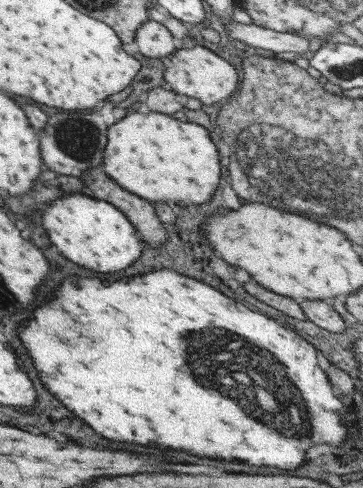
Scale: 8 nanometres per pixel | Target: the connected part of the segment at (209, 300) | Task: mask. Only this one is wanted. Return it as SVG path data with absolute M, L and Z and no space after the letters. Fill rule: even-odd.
M161 269L161 271L153 271L149 275L139 275L139 277L125 277L125 279L119 279L119 281L101 281L101 279L85 279L85 277L67 277L63 281L63 285L57 289L57 293L53 295L51 301L45 301L39 309L35 309L33 317L27 319L27 321L21 321L19 325L19 337L23 341L23 345L29 349L29 355L41 375L41 381L49 387L49 391L69 409L73 411L77 417L81 417L83 421L87 421L99 435L103 435L105 439L111 439L111 441L127 441L127 443L139 443L139 445L151 445L151 443L157 443L157 445L163 445L163 447L169 447L169 449L179 449L179 451L185 451L185 453L193 453L197 457L211 457L211 459L223 459L223 461L249 461L251 465L267 465L267 467L279 467L279 469L297 469L303 465L303 459L305 459L305 451L313 445L331 445L331 447L341 447L341 443L347 439L347 427L343 427L343 419L347 417L347 409L343 405L343 401L339 401L333 393L333 387L331 387L331 381L327 379L324 370L321 369L319 363L317 362L317 349L307 342L303 337L299 336L295 331L291 330L290 327L283 327L283 323L277 323L273 317L267 317L266 315L261 315L257 311L251 311L247 309L245 305L241 303L235 303L233 299L229 299L224 293L219 293L214 287L209 287L205 283L192 277L183 277L180 273L176 271L169 271L169 269ZM235 385L239 385L239 389L243 391L239 392L237 397L235 393L231 393L231 389L235 389ZM263 389L267 389L271 395L269 397L259 397L259 393L263 393ZM263 401L267 401L269 405L269 417L263 417Z

